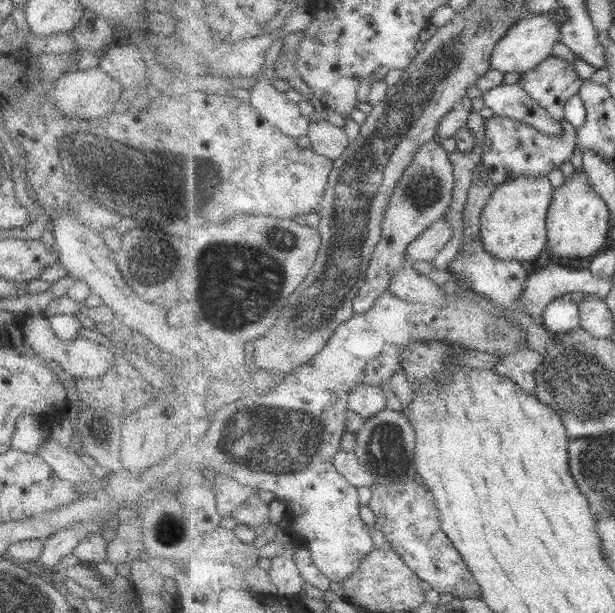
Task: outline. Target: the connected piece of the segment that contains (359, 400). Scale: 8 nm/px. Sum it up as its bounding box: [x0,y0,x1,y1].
[349,383,386,420]

